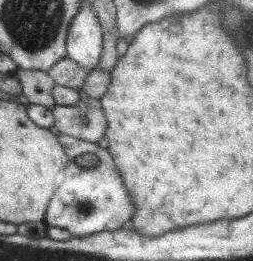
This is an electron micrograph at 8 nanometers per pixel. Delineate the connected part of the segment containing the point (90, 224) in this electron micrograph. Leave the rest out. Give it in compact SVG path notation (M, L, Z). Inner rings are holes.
M61 133L56 135L56 138L69 161L65 170L63 169L63 180L45 212L45 226L62 228L76 238L122 228L121 224L127 224L131 220L133 202L129 200L129 190L123 188L119 171L115 170L115 164L107 148L99 148L96 143L78 140Z

